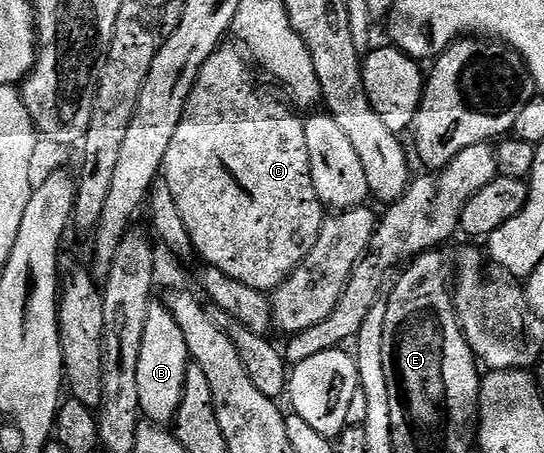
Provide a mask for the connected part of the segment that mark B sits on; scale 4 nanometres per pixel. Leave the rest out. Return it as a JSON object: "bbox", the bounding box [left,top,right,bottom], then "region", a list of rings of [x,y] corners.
{"bbox":[137,303,191,425],"region":[[[152,303],[149,318],[145,318],[145,338],[141,342],[141,358],[137,358],[139,411],[152,425],[170,425],[178,415],[183,402],[187,369],[191,363],[191,351],[185,346],[185,334],[181,334],[177,318],[173,318],[166,303]]]}

